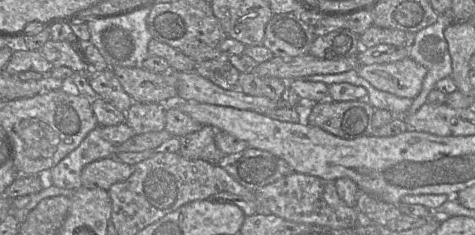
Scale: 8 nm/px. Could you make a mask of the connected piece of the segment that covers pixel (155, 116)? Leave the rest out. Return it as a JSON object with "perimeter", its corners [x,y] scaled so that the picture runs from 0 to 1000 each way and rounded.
{"perimeter":[[[280,434],[263,494],[265,528],[282,557],[282,574],[347,549],[345,447],[333,438]]]}

